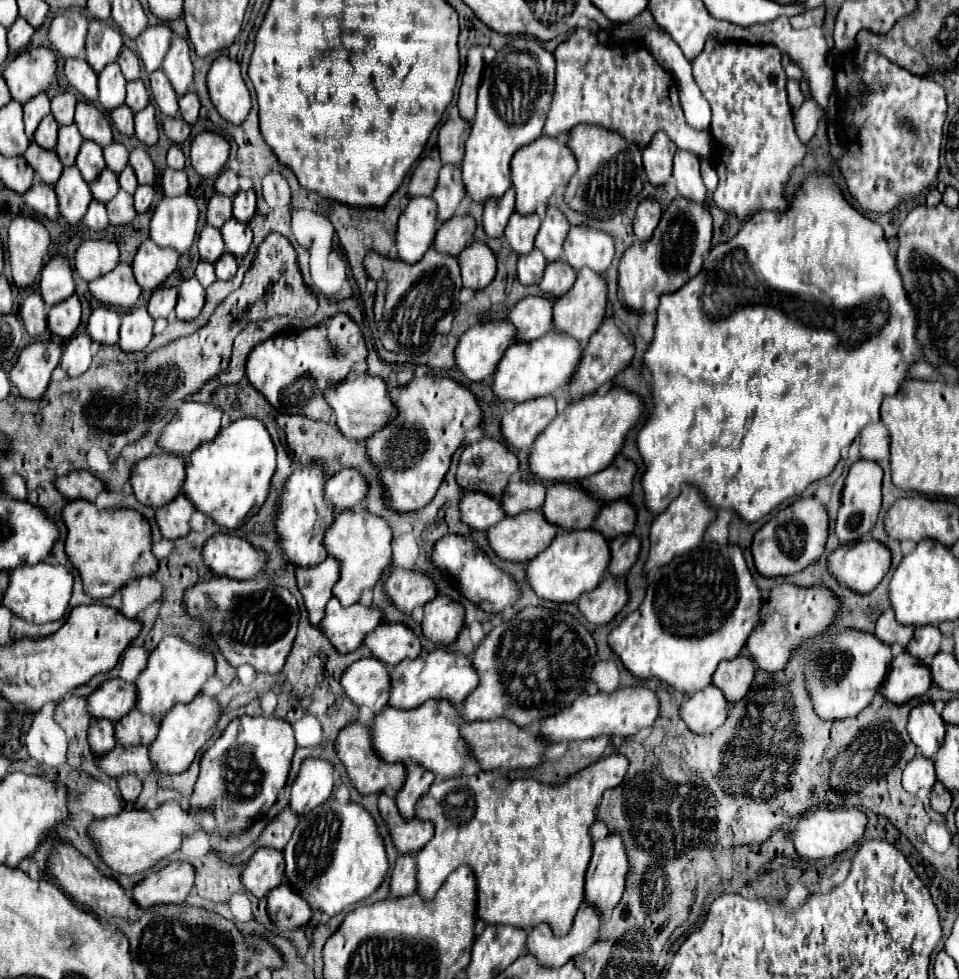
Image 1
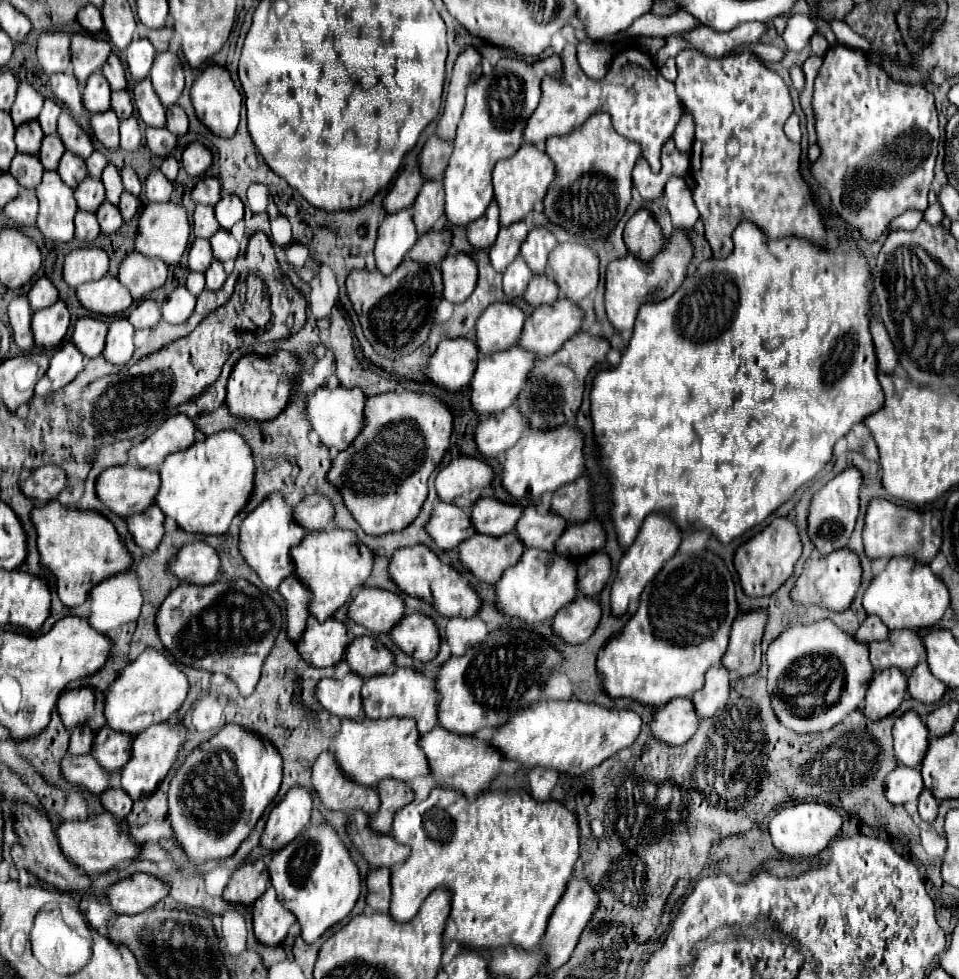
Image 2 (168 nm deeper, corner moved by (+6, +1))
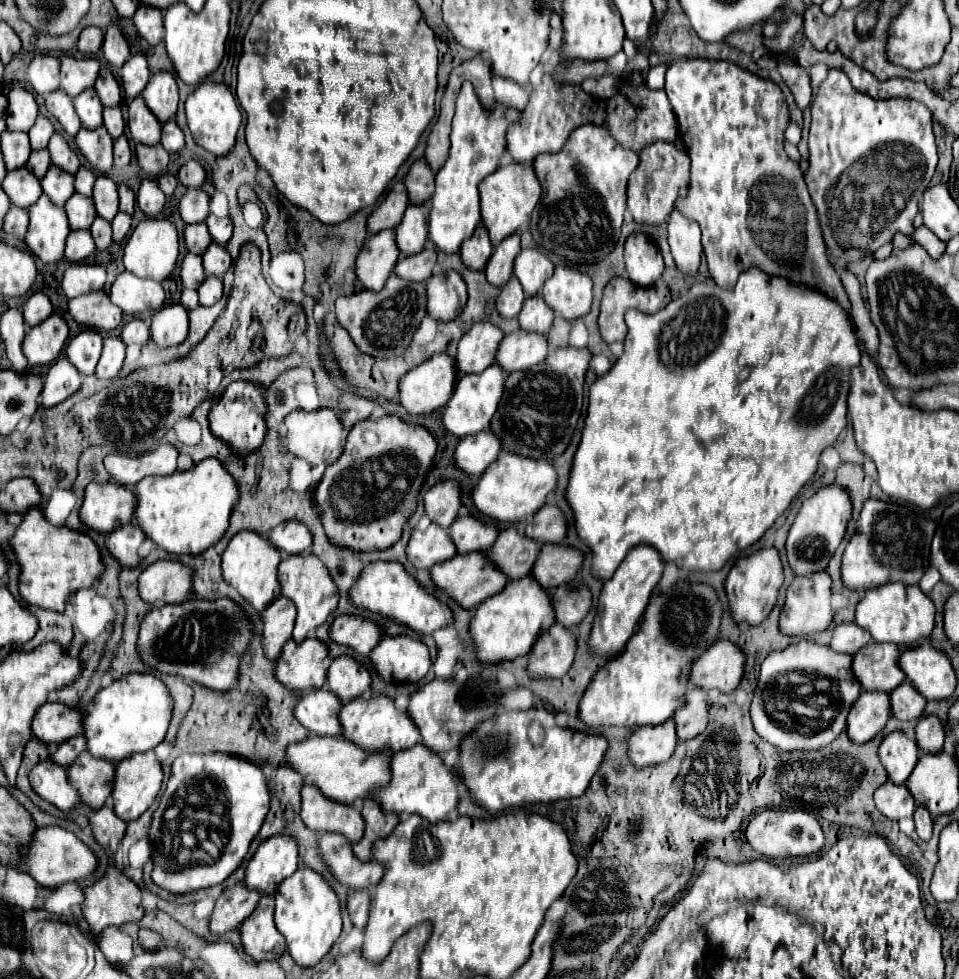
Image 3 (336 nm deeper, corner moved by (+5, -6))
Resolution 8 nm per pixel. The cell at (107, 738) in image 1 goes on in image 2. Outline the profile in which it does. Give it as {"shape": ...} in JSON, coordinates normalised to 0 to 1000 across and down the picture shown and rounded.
{"shape":[[[78,743],[74,749],[72,767],[76,771],[89,771],[93,769],[93,761],[97,761],[97,747],[93,743]]]}

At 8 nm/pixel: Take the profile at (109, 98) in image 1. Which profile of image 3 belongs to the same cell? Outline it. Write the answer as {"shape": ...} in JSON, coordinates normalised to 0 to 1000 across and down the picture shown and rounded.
{"shape":[[[92,90],[86,96],[81,96],[77,100],[77,110],[79,110],[79,116],[81,116],[88,131],[106,129],[106,112],[108,110],[102,104],[102,96],[98,90]]]}

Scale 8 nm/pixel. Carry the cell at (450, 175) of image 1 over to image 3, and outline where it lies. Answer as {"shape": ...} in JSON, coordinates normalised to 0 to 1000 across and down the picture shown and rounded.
{"shape":[[[446,208],[438,210],[425,210],[421,217],[421,223],[417,229],[411,233],[413,237],[413,249],[417,259],[428,261],[438,255],[442,255],[444,249],[444,221],[446,221]]]}

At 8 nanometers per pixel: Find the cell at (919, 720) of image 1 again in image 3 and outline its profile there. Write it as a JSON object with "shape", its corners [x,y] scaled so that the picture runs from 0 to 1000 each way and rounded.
{"shape":[[[930,748],[920,756],[916,772],[924,784],[926,797],[941,801],[953,787],[953,780],[957,776],[957,762],[943,748]]]}

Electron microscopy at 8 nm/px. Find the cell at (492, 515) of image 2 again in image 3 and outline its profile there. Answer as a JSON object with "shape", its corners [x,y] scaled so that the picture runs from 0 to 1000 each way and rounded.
{"shape":[[[486,525],[473,531],[467,539],[469,550],[473,552],[475,566],[490,566],[490,564],[507,564],[513,560],[519,541],[511,535],[503,535],[498,529]]]}

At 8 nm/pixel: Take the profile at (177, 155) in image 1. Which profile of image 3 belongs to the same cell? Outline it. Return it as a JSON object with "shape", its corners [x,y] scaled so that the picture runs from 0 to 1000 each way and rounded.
{"shape":[[[169,178],[169,180],[165,182],[165,190],[167,190],[167,194],[169,194],[173,200],[179,200],[181,192],[186,190],[186,184],[184,184],[181,178]]]}

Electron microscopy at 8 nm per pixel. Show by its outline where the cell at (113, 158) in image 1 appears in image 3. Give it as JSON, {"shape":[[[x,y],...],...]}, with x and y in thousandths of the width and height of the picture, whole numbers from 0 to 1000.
{"shape":[[[86,170],[79,178],[77,178],[77,194],[86,200],[96,200],[96,190],[98,190],[98,176],[92,174],[90,170]]]}

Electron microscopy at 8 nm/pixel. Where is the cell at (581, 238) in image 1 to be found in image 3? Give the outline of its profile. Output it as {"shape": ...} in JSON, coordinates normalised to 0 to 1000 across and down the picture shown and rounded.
{"shape":[[[580,272],[578,282],[563,296],[567,308],[586,325],[601,327],[615,319],[617,286],[596,274]]]}

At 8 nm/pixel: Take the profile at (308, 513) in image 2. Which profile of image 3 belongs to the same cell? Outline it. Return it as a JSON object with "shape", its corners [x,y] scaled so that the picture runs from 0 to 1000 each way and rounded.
{"shape":[[[309,531],[294,533],[288,539],[284,539],[279,545],[279,552],[288,562],[300,568],[319,566],[325,558],[323,541],[315,533],[309,533]]]}

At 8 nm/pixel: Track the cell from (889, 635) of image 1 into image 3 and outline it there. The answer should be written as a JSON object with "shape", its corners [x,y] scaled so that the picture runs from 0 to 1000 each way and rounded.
{"shape":[[[882,635],[882,637],[874,637],[870,641],[868,654],[865,654],[865,662],[870,666],[878,666],[878,668],[891,670],[891,666],[901,662],[907,654],[909,654],[907,646],[903,646],[901,641],[895,641],[888,635]]]}

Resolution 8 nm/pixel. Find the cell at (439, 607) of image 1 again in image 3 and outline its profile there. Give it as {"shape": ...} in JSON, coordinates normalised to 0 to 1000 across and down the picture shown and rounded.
{"shape":[[[423,650],[398,652],[384,672],[386,680],[400,697],[413,699],[440,695],[450,678],[444,658]]]}

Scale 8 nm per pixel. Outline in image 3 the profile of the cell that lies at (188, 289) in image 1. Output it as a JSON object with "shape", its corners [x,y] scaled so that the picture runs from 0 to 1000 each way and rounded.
{"shape":[[[188,311],[167,315],[156,329],[156,347],[165,355],[190,351],[196,343],[196,319]]]}

